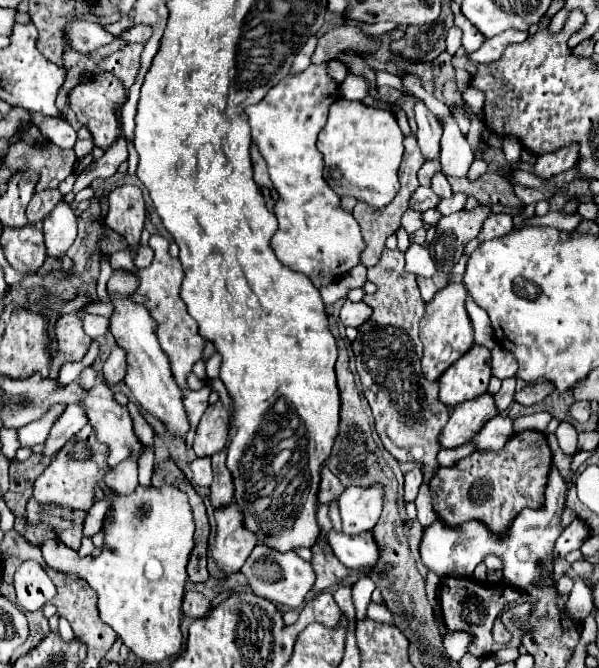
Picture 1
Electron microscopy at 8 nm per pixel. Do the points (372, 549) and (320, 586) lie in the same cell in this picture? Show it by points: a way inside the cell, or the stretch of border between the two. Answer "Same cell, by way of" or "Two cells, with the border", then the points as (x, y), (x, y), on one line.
Two cells, with the border (324, 538), (332, 554), (346, 568), (349, 568), (350, 572)

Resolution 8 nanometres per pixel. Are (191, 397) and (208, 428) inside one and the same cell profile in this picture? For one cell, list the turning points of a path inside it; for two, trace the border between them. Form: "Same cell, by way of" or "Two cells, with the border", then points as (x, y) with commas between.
Two cells, with the border (197, 457), (194, 454), (194, 450), (192, 450), (192, 442), (194, 442), (194, 436), (196, 436), (198, 424), (200, 424), (200, 420), (210, 404)

